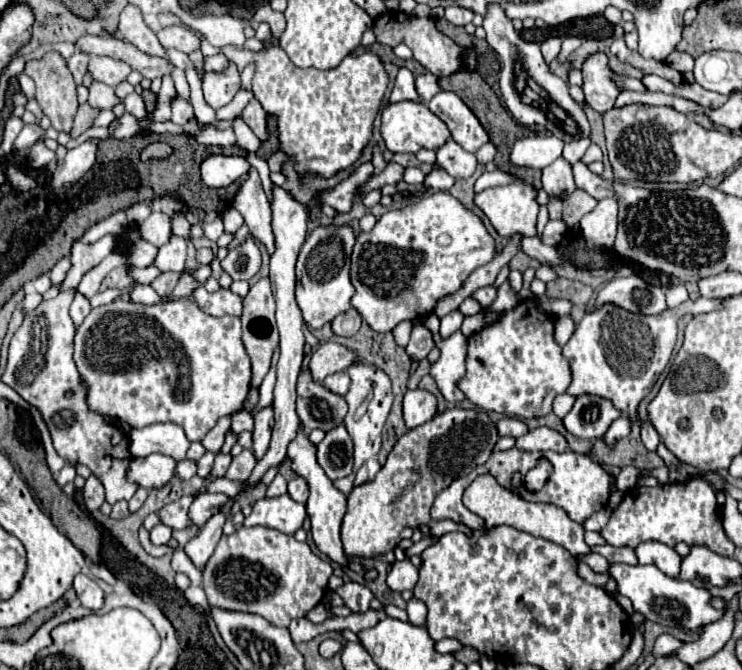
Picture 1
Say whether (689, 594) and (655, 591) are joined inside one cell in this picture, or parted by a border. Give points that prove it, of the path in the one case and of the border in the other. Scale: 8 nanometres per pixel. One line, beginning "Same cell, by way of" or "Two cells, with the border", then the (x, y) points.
Same cell, by way of (673, 589)

